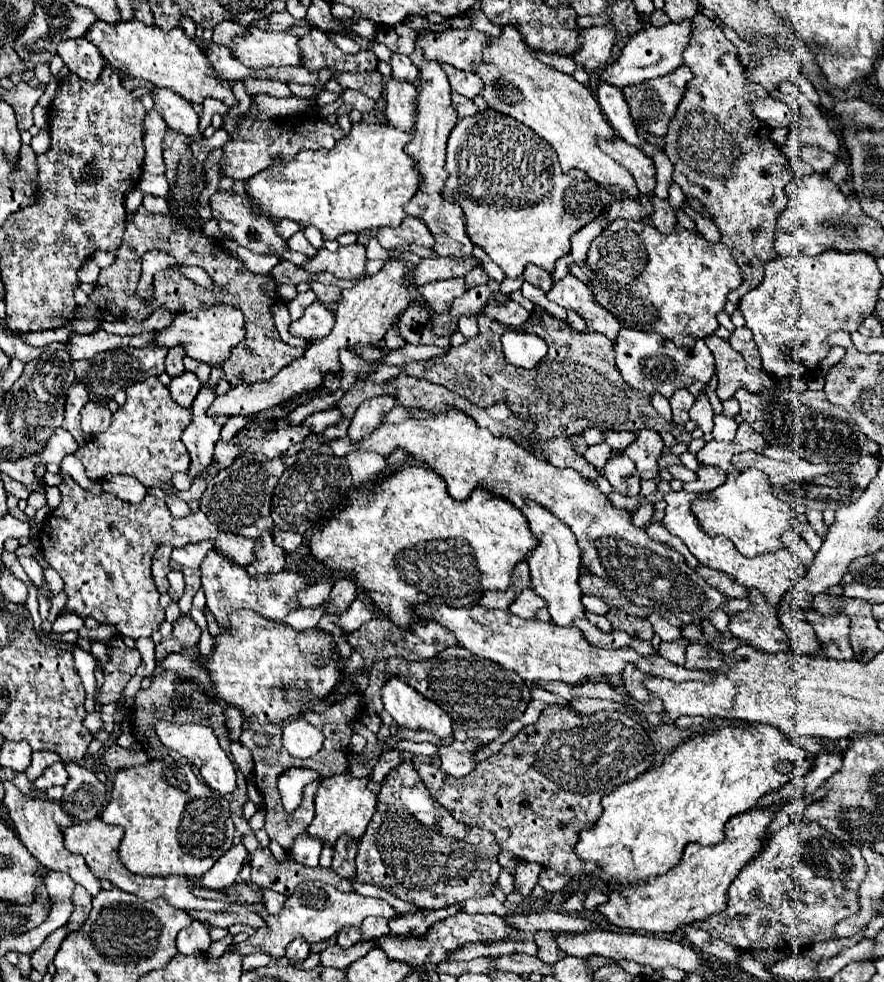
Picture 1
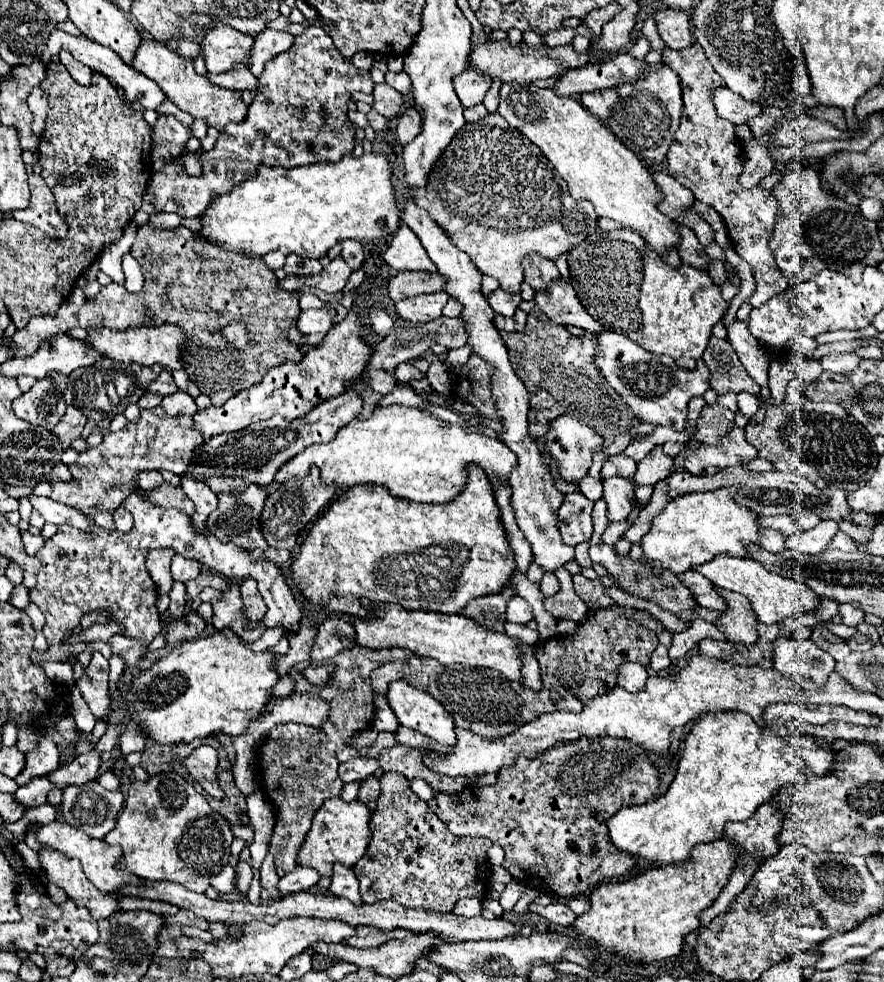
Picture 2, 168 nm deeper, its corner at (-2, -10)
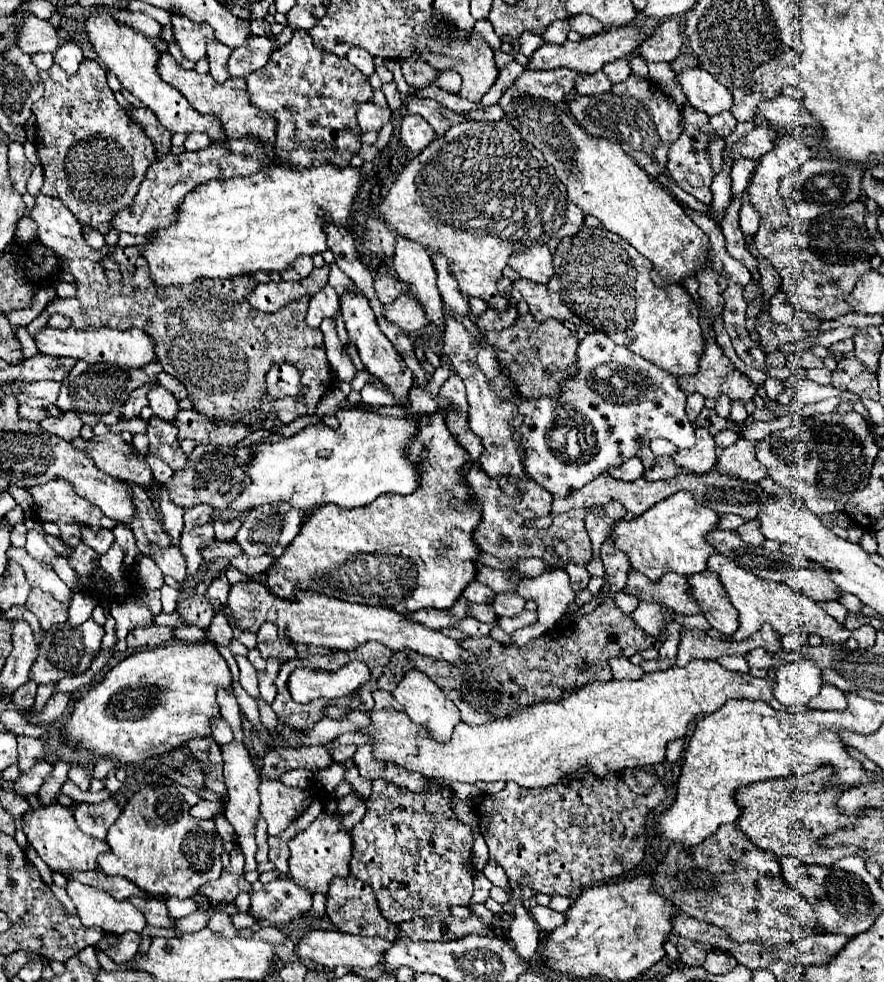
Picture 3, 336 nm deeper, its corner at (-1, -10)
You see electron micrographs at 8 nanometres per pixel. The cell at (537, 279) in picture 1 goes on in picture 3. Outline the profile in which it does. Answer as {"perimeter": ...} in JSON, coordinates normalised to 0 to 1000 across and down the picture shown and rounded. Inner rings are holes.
{"perimeter":[[[598,251],[589,257],[578,259],[576,271],[596,285],[619,289],[626,281],[626,259],[619,251]]]}

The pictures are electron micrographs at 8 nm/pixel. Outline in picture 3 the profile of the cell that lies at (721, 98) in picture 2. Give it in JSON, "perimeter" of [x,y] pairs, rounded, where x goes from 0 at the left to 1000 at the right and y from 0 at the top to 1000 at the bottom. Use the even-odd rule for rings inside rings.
{"perimeter":[[[777,69],[766,77],[777,102],[793,114],[807,118],[827,112],[829,100],[820,88],[816,88],[800,71]]]}

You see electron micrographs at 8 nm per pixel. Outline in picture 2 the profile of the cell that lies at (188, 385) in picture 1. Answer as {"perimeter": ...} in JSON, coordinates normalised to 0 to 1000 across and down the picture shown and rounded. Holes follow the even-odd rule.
{"perimeter":[[[201,397],[199,401],[192,401],[192,403],[186,403],[183,405],[183,418],[192,424],[201,424],[201,422],[213,422],[217,424],[219,418],[224,418],[224,413],[219,411],[219,405],[206,397]]]}

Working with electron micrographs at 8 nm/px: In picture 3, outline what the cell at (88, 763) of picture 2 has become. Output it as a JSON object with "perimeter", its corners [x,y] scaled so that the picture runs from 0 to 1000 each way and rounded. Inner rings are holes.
{"perimeter":[[[44,774],[44,776],[37,780],[37,784],[24,788],[17,798],[10,796],[10,798],[1,798],[1,800],[17,802],[19,809],[24,809],[24,811],[42,809],[44,802],[49,800],[49,796],[53,794],[53,790],[58,790],[58,786],[60,786],[60,780],[58,780],[55,776],[51,776],[51,774]]]}

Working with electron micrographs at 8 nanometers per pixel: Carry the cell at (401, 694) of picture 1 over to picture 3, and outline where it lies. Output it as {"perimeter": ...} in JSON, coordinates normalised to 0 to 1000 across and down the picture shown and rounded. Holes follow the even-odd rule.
{"perimeter":[[[465,682],[456,688],[456,692],[447,701],[445,709],[458,721],[458,727],[465,731],[465,735],[481,741],[485,752],[490,752],[492,756],[506,756],[512,741],[521,735],[519,723],[515,721],[515,717],[503,707],[499,707],[499,703],[481,686],[472,684],[472,682]]]}

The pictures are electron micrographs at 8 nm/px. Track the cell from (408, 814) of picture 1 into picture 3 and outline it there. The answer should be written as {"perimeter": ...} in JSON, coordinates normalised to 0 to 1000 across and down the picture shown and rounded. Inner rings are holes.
{"perimeter":[[[426,794],[422,796],[422,807],[415,815],[413,833],[399,841],[399,874],[397,874],[397,890],[408,894],[408,898],[417,898],[424,908],[431,931],[451,941],[456,937],[481,933],[481,935],[508,935],[510,923],[531,923],[535,910],[535,894],[540,884],[535,880],[535,847],[528,839],[515,837],[515,829],[508,823],[508,815],[512,813],[510,804],[503,802],[499,807],[465,807],[454,800],[445,800],[445,796]]]}

